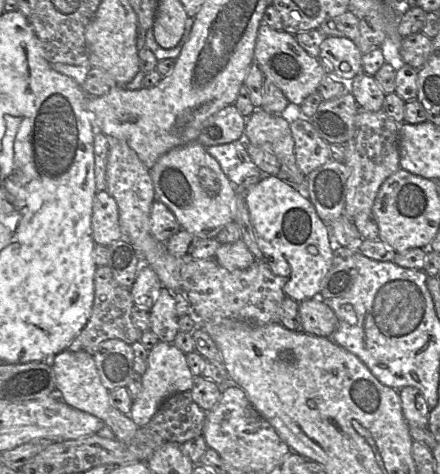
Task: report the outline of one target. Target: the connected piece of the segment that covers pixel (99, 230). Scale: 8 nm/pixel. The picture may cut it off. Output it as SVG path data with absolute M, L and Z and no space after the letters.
M106 189L95 194L91 224L96 244L109 246L123 237L117 203Z

